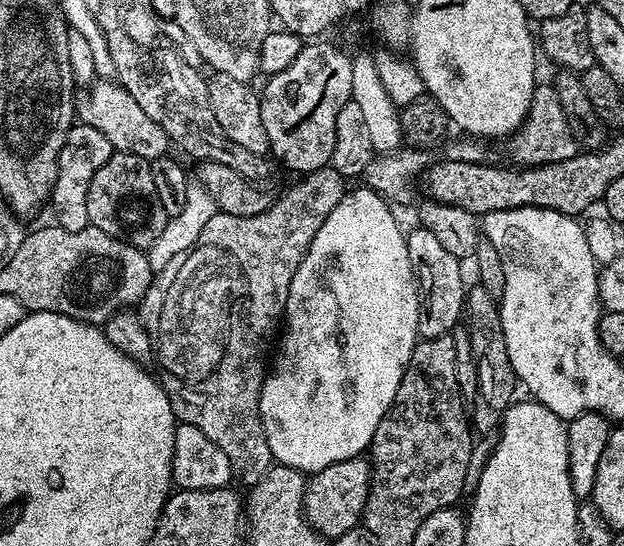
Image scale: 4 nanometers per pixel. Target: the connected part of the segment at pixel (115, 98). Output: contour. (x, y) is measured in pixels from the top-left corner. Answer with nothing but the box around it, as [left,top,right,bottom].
[79,79,171,159]

